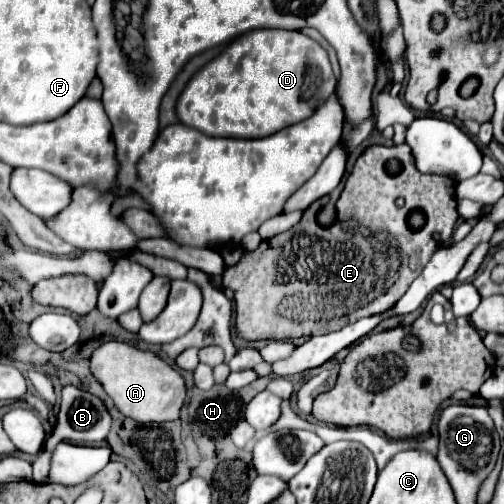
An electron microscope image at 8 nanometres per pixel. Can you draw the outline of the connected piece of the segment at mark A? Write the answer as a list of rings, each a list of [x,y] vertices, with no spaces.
[[[108,341],[92,351],[90,371],[124,417],[130,417],[138,423],[162,423],[178,419],[186,397],[184,379],[158,355],[140,351],[134,345],[122,341]]]

